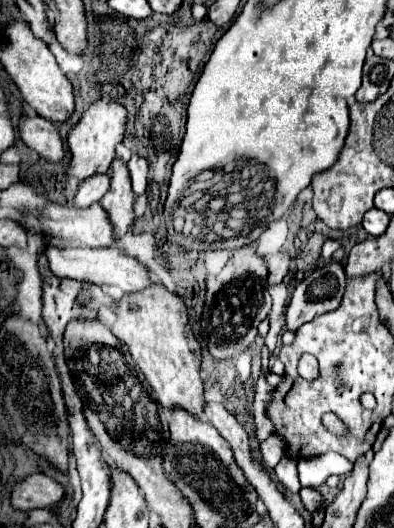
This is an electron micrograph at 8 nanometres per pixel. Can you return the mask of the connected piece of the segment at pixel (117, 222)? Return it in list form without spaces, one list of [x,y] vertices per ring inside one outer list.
[[[114,157],[110,169],[110,189],[100,199],[100,205],[108,211],[110,221],[114,225],[114,237],[122,237],[128,225],[134,221],[134,191],[130,187],[130,175],[126,163],[120,157]]]

